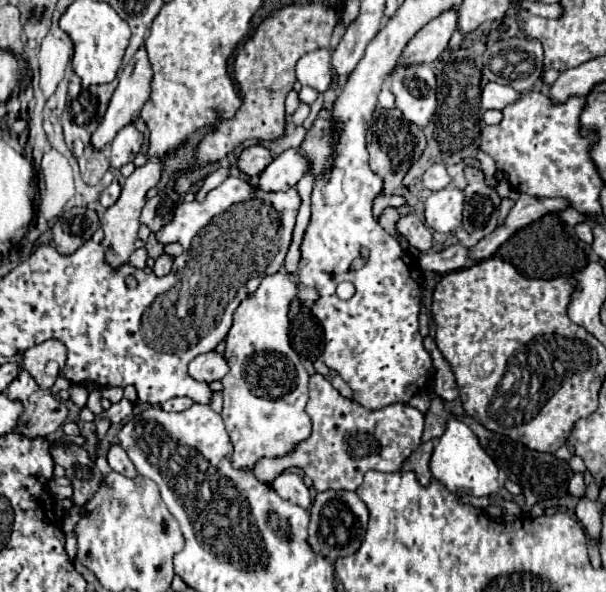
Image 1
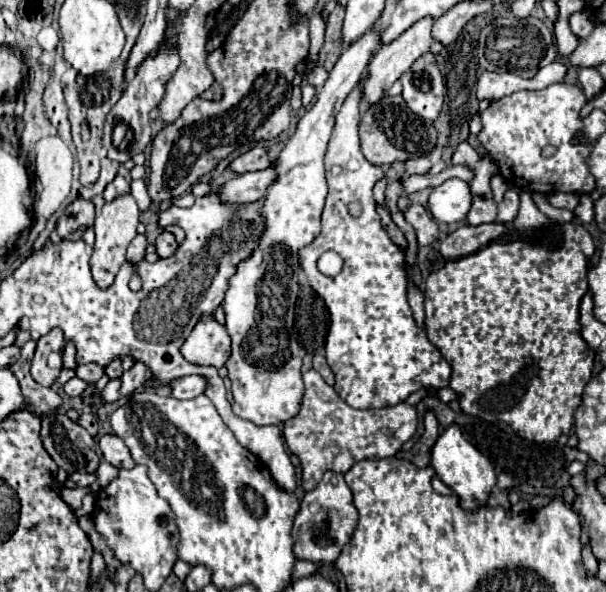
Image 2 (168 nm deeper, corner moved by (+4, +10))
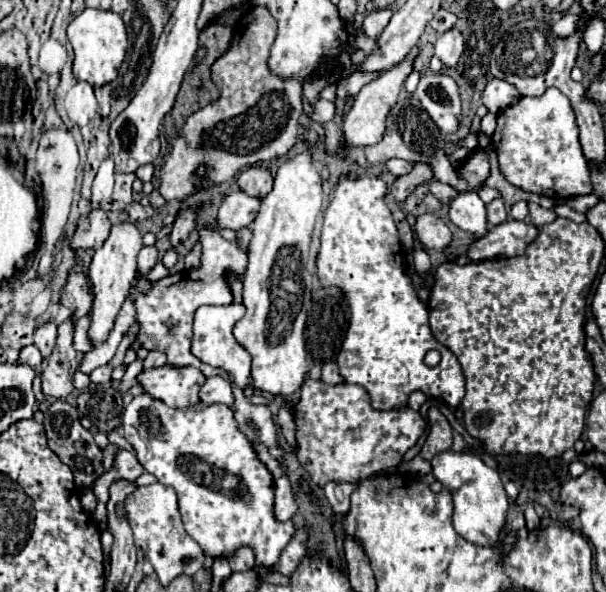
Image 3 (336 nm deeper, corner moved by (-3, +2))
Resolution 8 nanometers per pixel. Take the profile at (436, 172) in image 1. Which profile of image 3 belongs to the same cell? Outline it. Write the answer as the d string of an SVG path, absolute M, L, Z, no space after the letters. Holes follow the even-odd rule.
M388 159L388 161L384 163L384 167L386 167L388 173L392 173L392 175L396 175L396 177L406 175L406 173L412 169L412 165L410 165L408 161L404 161L404 159Z

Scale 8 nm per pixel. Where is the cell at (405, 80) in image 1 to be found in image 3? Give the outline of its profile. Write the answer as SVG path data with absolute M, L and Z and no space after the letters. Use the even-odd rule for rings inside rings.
M422 73L420 85L414 93L442 133L458 131L462 107L458 85L452 77L440 73Z

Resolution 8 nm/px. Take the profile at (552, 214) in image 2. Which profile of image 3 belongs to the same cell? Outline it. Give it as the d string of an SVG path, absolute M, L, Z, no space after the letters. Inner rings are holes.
M528 203L528 211L530 211L530 221L534 225L544 225L544 223L552 223L556 219L556 213L554 211L548 211L548 209L542 209L538 203Z

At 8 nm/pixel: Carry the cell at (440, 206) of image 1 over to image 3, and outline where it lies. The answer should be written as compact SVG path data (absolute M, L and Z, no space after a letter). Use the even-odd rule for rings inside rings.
M460 193L450 203L450 221L460 227L462 231L468 231L476 237L486 235L488 231L488 219L486 219L486 205L478 197L478 193Z

